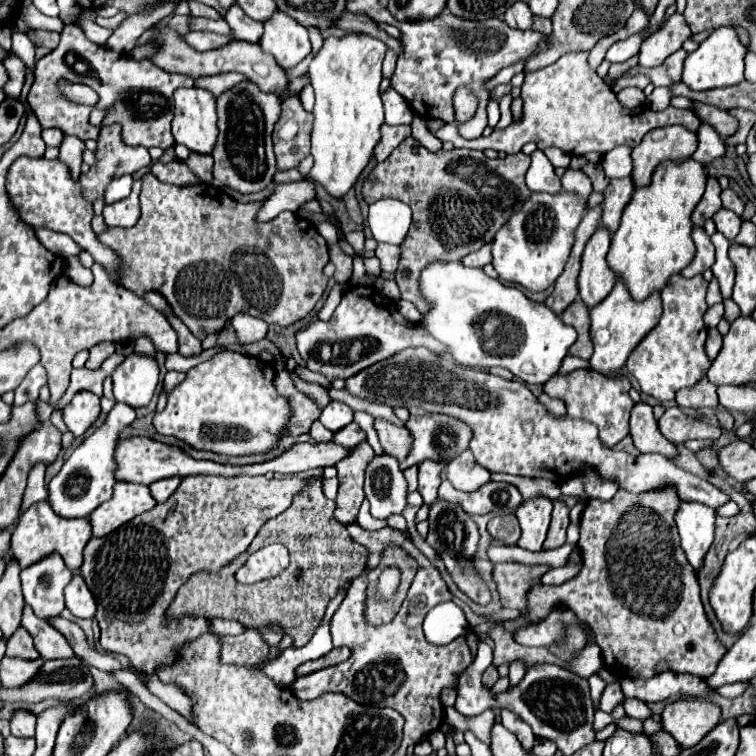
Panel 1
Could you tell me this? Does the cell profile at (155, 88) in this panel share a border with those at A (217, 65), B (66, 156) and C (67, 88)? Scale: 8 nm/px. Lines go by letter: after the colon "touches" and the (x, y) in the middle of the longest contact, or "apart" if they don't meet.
A: touches (171, 71)
B: touches (76, 137)
C: touches (76, 82)

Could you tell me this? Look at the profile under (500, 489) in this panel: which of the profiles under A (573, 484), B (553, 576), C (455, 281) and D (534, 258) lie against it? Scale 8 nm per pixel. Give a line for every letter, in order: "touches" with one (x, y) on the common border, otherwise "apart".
A: apart
B: apart
C: apart
D: apart

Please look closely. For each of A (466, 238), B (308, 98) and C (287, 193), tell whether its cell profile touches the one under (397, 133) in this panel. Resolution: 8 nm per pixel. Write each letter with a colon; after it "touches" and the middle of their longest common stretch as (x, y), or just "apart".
A: touches (393, 149)
B: apart
C: apart

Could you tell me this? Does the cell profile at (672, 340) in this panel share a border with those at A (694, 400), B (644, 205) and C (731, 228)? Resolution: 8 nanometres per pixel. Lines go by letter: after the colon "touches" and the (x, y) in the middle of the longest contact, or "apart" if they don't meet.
A: touches (688, 387)
B: touches (670, 282)
C: apart

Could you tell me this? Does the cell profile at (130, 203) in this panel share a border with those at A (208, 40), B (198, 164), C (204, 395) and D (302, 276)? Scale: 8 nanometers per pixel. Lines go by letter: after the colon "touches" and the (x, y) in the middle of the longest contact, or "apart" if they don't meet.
A: apart
B: apart
C: apart
D: touches (140, 210)

